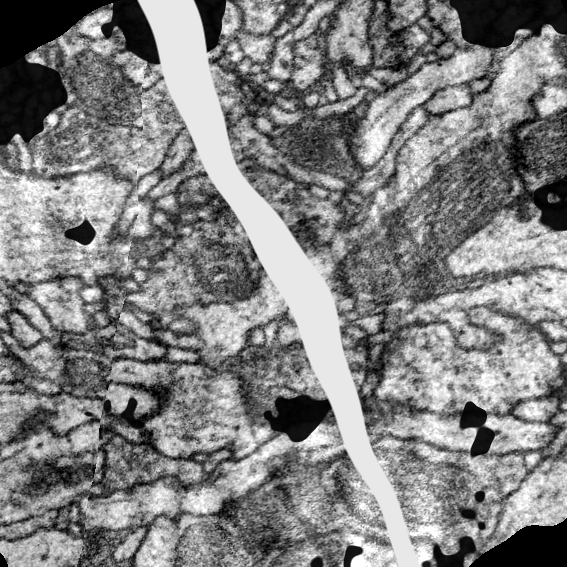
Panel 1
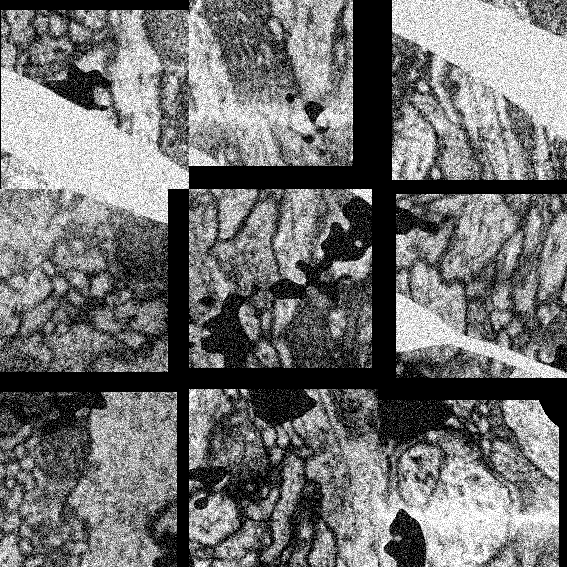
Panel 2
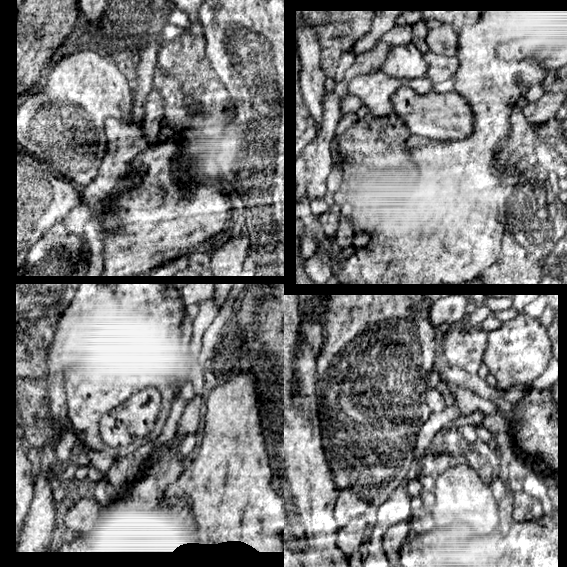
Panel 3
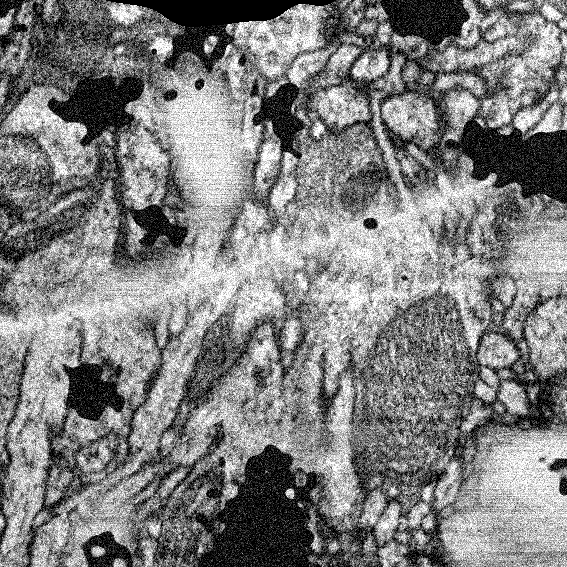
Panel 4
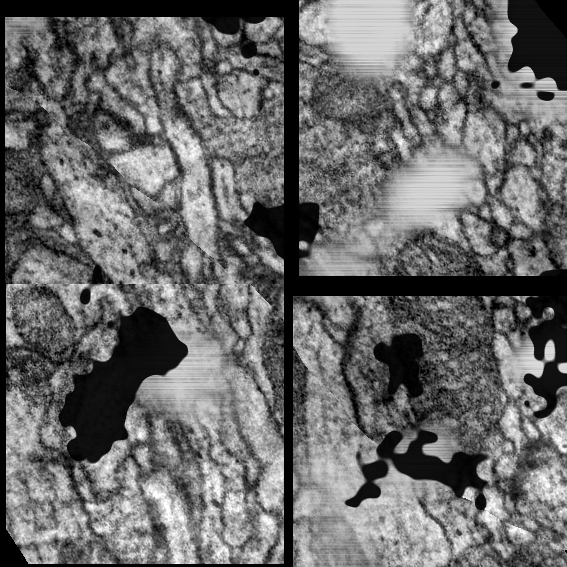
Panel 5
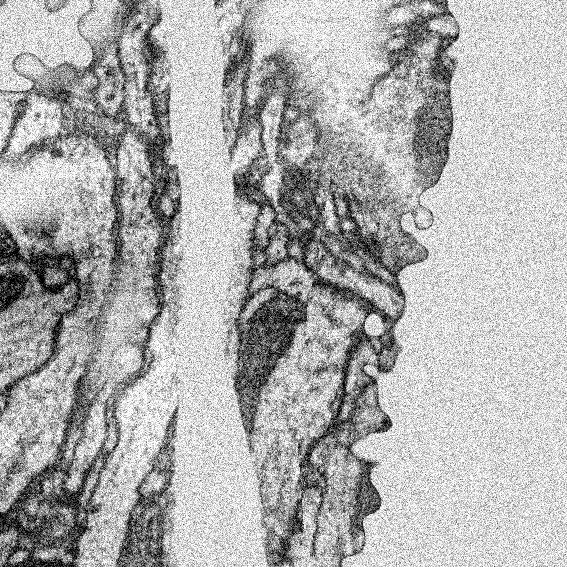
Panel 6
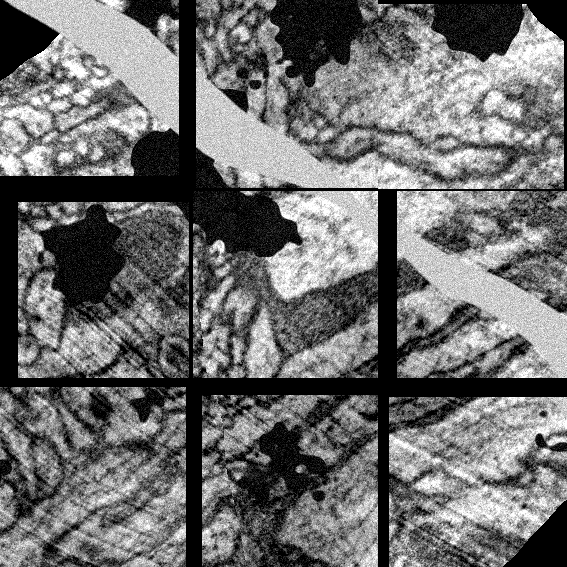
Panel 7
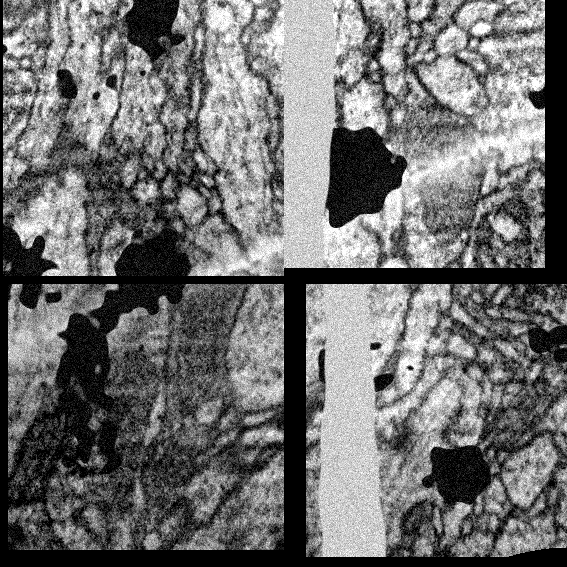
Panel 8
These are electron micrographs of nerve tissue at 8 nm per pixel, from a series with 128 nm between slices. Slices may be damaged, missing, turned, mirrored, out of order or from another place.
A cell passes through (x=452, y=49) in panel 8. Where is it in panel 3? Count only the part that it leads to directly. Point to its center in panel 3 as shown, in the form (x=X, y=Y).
(x=406, y=61)

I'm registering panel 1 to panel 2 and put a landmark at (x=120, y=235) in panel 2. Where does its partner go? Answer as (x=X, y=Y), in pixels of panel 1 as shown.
(x=322, y=98)

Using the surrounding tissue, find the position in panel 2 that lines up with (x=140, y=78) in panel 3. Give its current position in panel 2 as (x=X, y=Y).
(x=295, y=250)

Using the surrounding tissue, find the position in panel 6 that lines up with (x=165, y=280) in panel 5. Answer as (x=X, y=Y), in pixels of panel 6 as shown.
(x=169, y=217)

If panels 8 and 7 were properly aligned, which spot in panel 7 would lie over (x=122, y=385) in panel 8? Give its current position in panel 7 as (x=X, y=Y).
(x=483, y=323)

